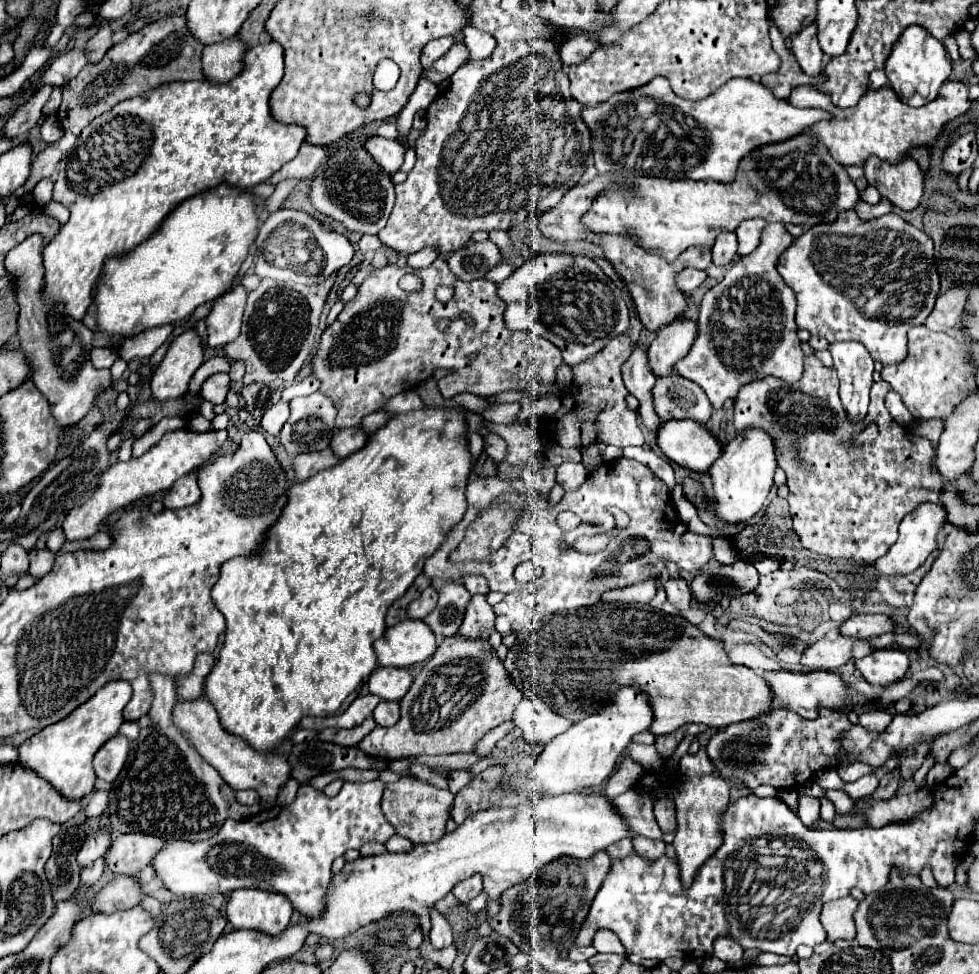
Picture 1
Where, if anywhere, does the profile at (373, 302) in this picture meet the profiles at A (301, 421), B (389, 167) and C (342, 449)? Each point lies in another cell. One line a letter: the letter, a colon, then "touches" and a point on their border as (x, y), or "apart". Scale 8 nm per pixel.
A: touches (333, 406)
B: apart
C: touches (348, 427)

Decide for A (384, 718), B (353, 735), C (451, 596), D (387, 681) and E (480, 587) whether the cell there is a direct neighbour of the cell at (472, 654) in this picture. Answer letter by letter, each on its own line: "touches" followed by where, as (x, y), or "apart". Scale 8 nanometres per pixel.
A: touches (396, 721)
B: touches (366, 735)
C: touches (447, 636)
D: touches (408, 689)
E: apart

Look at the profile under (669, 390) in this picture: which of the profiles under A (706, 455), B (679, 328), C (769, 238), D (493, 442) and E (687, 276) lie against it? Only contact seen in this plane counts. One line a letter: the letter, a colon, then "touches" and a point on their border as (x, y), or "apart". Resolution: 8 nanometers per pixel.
A: touches (685, 418)
B: touches (666, 375)
C: touches (698, 386)
D: apart
E: apart

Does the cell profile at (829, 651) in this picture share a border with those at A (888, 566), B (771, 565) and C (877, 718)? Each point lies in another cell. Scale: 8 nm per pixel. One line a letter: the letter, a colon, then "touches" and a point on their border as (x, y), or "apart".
A: apart
B: apart
C: apart

